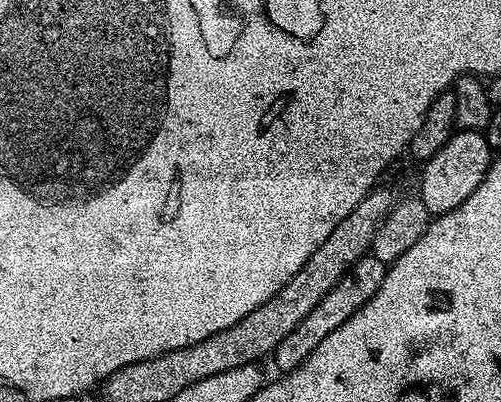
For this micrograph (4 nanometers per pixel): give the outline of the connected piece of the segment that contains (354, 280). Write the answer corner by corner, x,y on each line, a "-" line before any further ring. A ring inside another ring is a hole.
373,256
361,258
350,269
349,274
345,274
316,304
316,308
312,308
312,312
304,321
275,348
272,362
279,366
279,371
295,370
314,351
316,344
320,344
320,340
324,340
324,336
328,336
328,332
334,332
344,320
348,320
348,316
356,313
365,302
370,300
380,288
387,269
387,263
381,262
379,258

